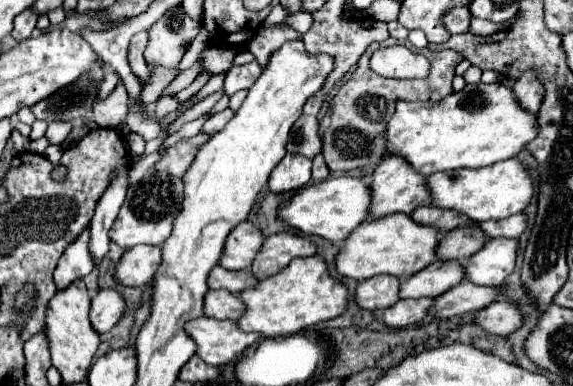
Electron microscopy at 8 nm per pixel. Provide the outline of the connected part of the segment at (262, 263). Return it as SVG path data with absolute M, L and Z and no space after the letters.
M278 233L264 239L250 271L256 279L266 279L280 273L292 259L310 257L316 253L316 245L294 233Z

